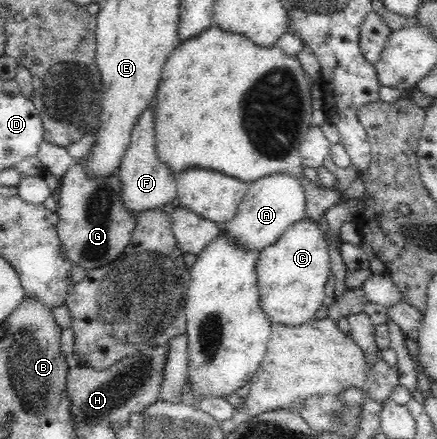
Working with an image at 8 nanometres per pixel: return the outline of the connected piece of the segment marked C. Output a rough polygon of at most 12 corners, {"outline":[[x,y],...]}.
{"outline":[[294,222],[257,260],[271,323],[301,326],[323,309],[324,231]]}

